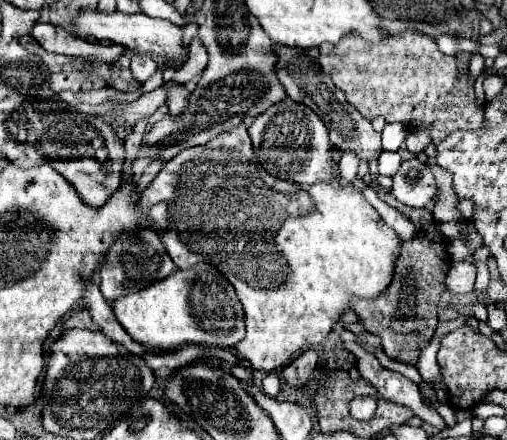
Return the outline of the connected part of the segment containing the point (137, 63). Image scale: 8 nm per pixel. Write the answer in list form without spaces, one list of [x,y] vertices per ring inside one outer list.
[[[134,55],[130,71],[132,71],[132,79],[134,81],[144,83],[152,75],[152,57],[148,57],[148,55]]]

